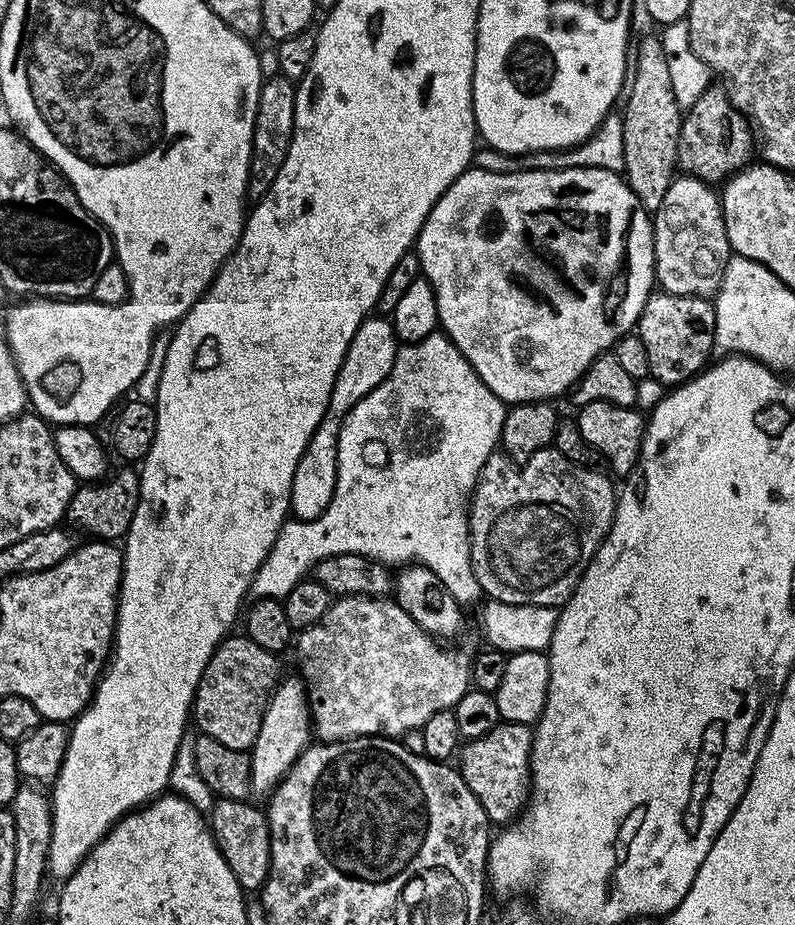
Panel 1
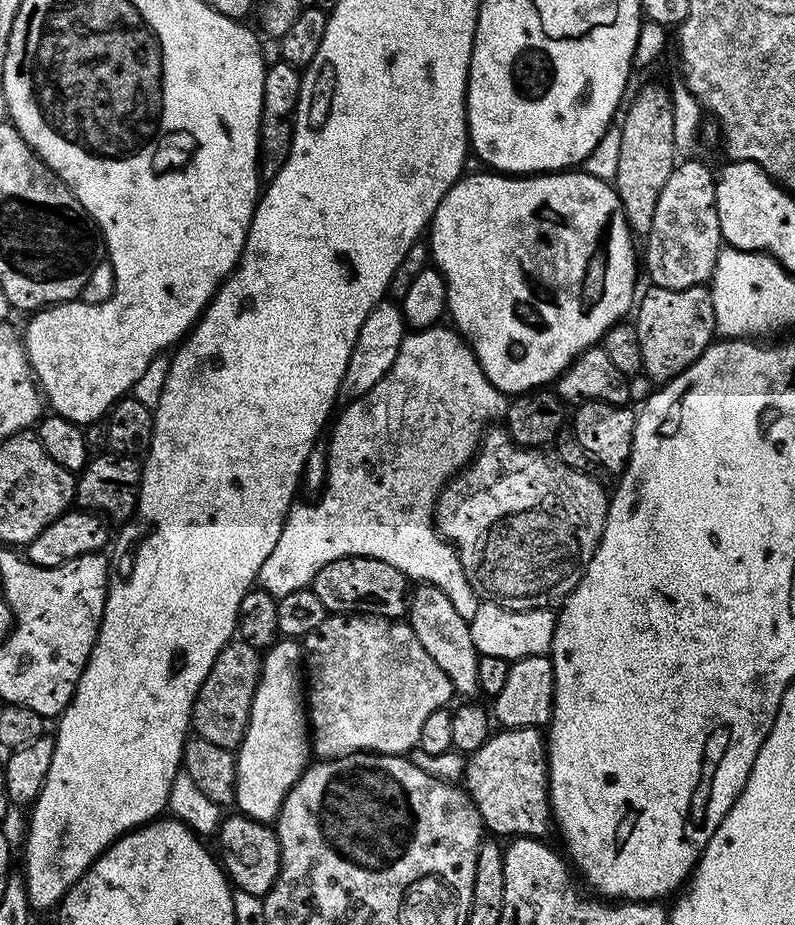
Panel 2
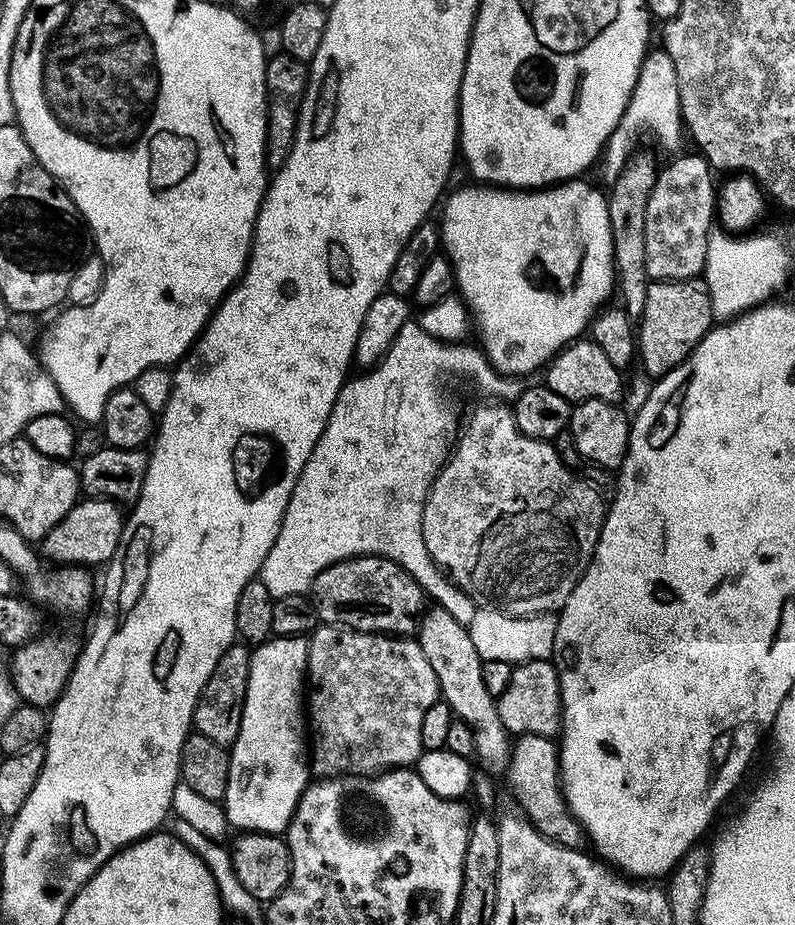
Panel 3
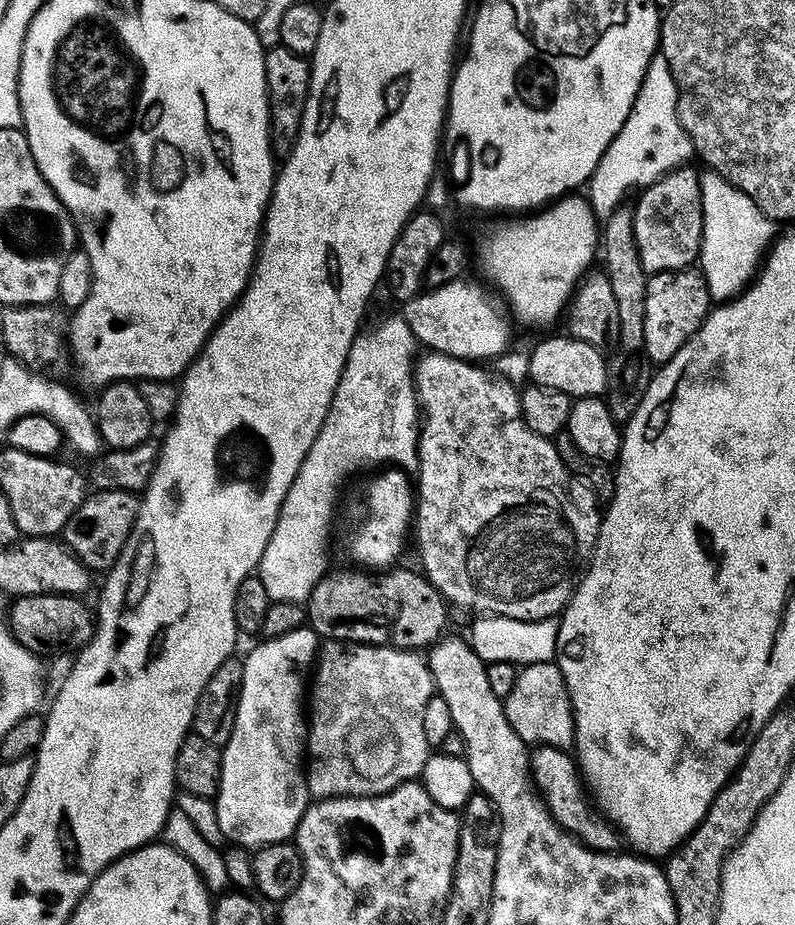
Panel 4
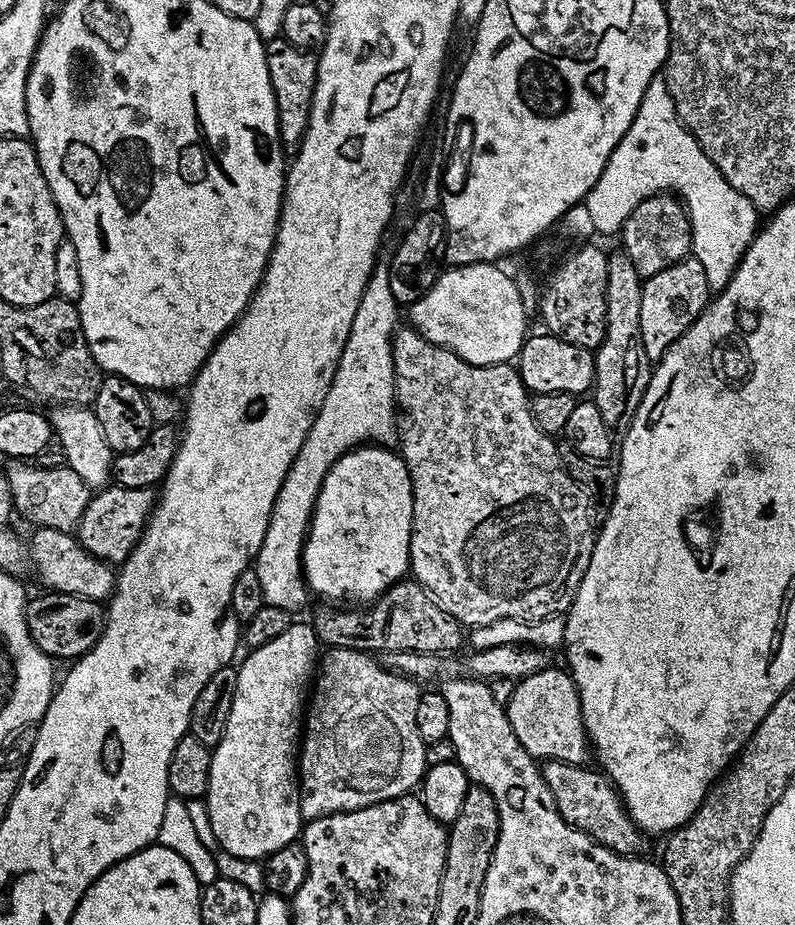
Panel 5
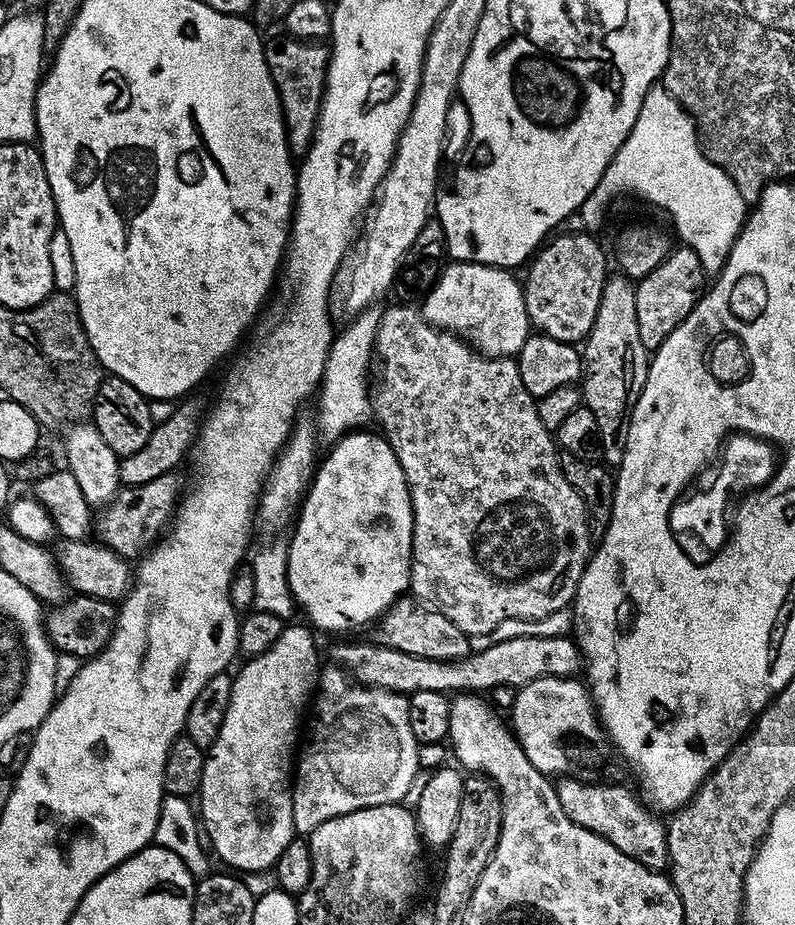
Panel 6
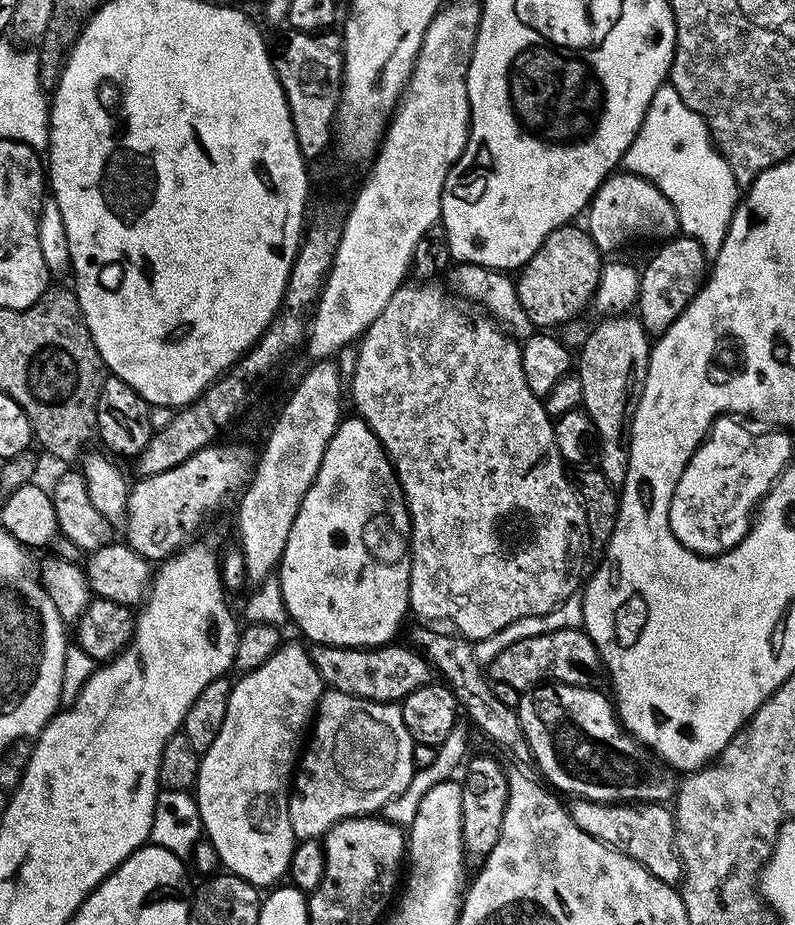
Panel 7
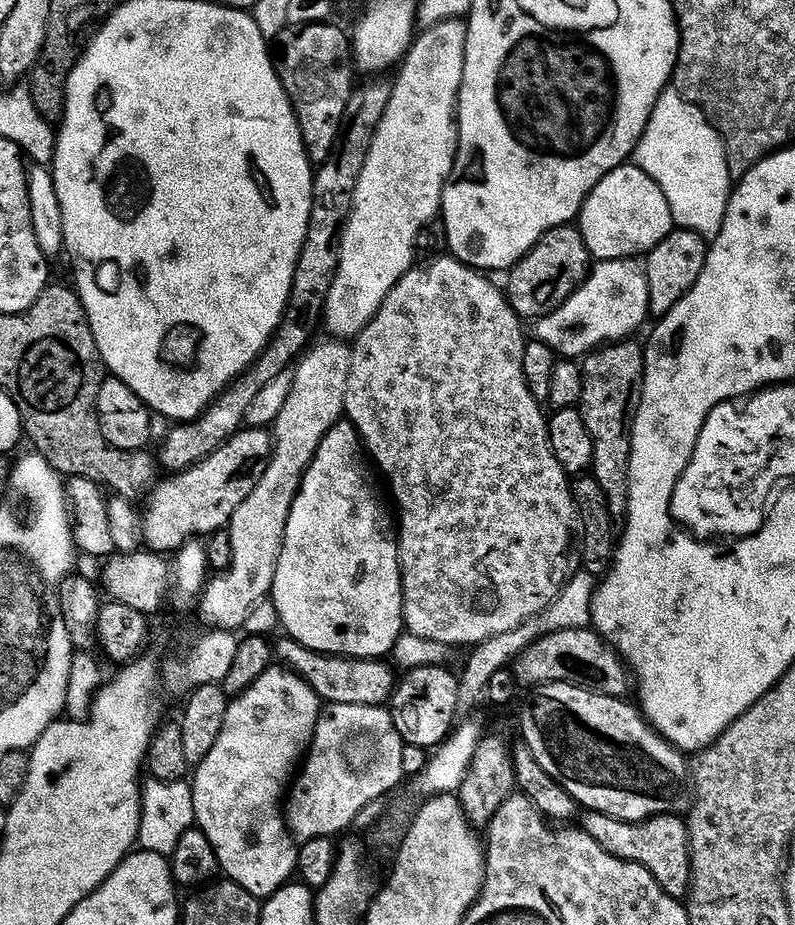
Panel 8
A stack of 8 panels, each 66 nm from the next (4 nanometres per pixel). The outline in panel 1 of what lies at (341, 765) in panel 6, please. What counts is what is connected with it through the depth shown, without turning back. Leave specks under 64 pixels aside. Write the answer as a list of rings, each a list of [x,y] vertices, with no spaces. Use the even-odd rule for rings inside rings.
[[[364,595],[333,599],[326,614],[314,626],[303,629],[294,644],[315,735],[324,742],[352,740],[356,736],[400,738],[408,730],[423,728],[430,714],[454,709],[470,689],[470,660],[439,646],[444,647],[424,632],[395,599]]]

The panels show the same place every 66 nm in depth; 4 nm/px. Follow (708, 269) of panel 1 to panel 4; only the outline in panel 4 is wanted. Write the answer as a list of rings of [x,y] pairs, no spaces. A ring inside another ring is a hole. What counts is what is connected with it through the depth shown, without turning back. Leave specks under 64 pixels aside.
[[[692,166],[675,168],[639,193],[640,201],[632,208],[634,242],[645,272],[673,272],[693,267],[699,261],[702,246],[701,173]]]

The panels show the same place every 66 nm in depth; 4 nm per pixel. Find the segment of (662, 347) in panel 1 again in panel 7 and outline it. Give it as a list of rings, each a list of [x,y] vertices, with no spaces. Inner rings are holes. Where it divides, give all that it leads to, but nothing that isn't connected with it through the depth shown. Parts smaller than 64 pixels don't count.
[[[676,234],[661,243],[660,249],[648,260],[640,272],[640,292],[634,305],[635,315],[640,317],[642,326],[649,337],[661,336],[674,322],[678,314],[699,294],[710,268],[709,257],[705,256],[700,243],[693,236]]]

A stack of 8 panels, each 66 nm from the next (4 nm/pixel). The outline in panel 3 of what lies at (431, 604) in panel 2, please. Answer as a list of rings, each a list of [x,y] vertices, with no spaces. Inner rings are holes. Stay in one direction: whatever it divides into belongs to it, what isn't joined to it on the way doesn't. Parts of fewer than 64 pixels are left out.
[[[432,606],[419,618],[418,639],[424,660],[430,662],[438,678],[443,703],[452,708],[452,715],[457,721],[464,721],[472,728],[475,759],[494,766],[507,765],[510,734],[502,726],[502,718],[498,718],[496,700],[486,690],[482,680],[482,659],[474,648],[466,625],[457,622],[439,606]]]

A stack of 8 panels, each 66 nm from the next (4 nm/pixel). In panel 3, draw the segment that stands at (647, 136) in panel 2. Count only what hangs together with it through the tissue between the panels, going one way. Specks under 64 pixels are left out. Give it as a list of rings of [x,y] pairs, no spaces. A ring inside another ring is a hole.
[[[643,150],[629,156],[624,169],[616,180],[611,181],[612,192],[607,193],[608,213],[610,214],[610,230],[614,246],[614,262],[616,263],[616,288],[619,303],[629,317],[638,318],[646,306],[646,290],[649,286],[646,270],[646,202],[650,202],[650,194],[654,190],[654,182],[658,175],[658,163]]]

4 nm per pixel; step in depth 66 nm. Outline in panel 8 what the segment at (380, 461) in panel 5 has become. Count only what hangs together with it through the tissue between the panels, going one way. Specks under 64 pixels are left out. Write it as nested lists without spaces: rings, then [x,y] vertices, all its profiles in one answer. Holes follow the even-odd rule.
[[[346,418],[337,420],[334,426],[330,426],[330,430],[324,435],[322,442],[318,442],[318,450],[312,461],[309,462],[308,469],[302,474],[300,488],[296,491],[296,497],[288,511],[286,530],[282,538],[282,550],[278,554],[278,562],[272,579],[270,599],[276,608],[279,627],[284,628],[283,631],[302,646],[306,646],[310,650],[328,652],[332,656],[387,657],[391,653],[395,640],[405,631],[404,591],[400,581],[400,549],[397,544],[398,536],[394,531],[394,516],[390,508],[390,513],[388,513],[387,506],[380,501],[380,496],[376,493],[371,478],[368,477],[367,467],[369,468],[369,465],[366,463],[366,456],[362,451],[360,436],[356,433],[356,428]]]

